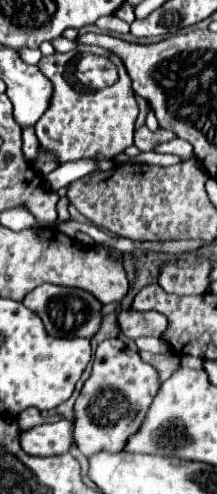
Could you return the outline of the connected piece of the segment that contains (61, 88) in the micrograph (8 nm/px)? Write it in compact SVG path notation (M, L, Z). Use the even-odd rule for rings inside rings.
M79 45L77 51L53 53L53 55L41 57L39 69L53 83L49 109L43 113L43 117L35 125L37 139L45 149L53 151L57 157L65 157L65 161L77 161L77 159L95 157L95 155L99 159L109 159L117 153L123 153L129 145L133 145L133 129L135 129L135 119L139 115L139 105L135 101L135 93L131 89L131 79L127 77L127 69L121 65L121 61L113 53L105 53L105 49L101 47ZM87 53L103 55L113 63L117 63L117 69L119 69L117 83L101 91L85 87L75 77L75 67L79 59Z

